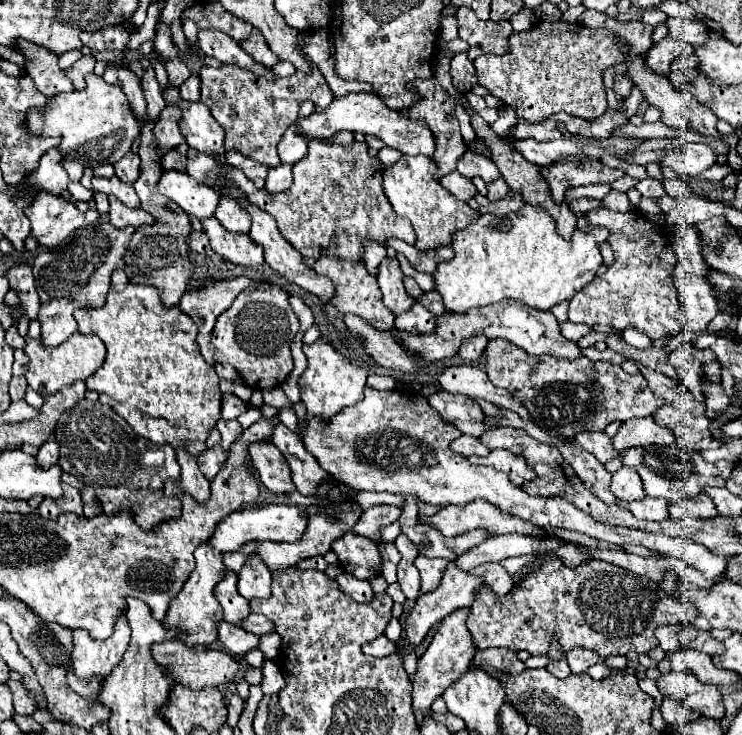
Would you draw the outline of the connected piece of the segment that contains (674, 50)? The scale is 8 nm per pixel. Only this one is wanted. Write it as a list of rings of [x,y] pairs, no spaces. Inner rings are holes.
[[[666,35],[662,41],[654,43],[650,47],[650,51],[646,53],[646,67],[650,71],[654,71],[656,75],[666,77],[670,73],[670,65],[674,61],[674,57],[690,55],[692,51],[694,51],[692,45],[682,43],[680,39],[670,39],[670,35]]]

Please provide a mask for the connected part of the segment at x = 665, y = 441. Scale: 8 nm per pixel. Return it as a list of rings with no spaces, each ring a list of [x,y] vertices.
[[[644,417],[622,423],[620,431],[612,441],[614,441],[614,449],[622,453],[626,449],[644,447],[644,445],[672,445],[674,435],[666,427],[656,425],[652,417]]]

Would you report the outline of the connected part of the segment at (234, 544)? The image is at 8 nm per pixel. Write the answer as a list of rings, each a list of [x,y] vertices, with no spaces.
[[[266,505],[260,509],[244,509],[244,511],[236,511],[236,513],[224,517],[216,525],[216,533],[212,535],[210,543],[218,551],[238,551],[244,543],[254,541],[254,539],[296,543],[298,539],[302,539],[304,531],[306,531],[306,523],[308,523],[308,519],[304,519],[300,515],[298,507],[294,507],[294,505]]]

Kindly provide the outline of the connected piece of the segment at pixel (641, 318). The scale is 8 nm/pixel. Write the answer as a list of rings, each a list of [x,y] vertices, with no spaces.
[[[602,207],[590,211],[586,217],[590,225],[606,227],[610,231],[608,243],[614,251],[614,263],[604,275],[596,275],[592,283],[570,299],[568,319],[586,325],[610,325],[620,331],[634,327],[650,339],[676,335],[680,329],[676,319],[680,293],[674,281],[670,281],[670,273],[674,273],[678,257],[668,233],[652,229],[648,219],[634,211],[616,213]]]

